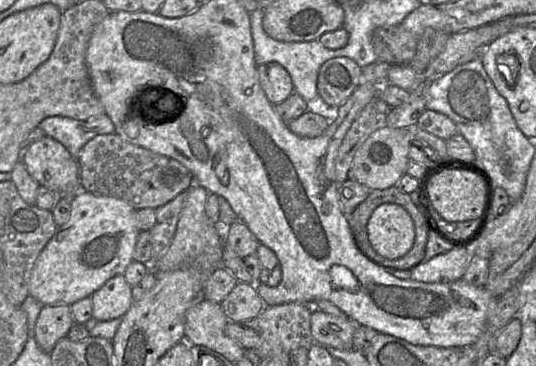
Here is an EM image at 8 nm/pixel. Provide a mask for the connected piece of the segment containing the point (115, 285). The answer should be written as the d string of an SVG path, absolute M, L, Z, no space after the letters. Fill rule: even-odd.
M123 274L107 280L90 296L92 317L97 321L122 318L133 303L131 290Z

